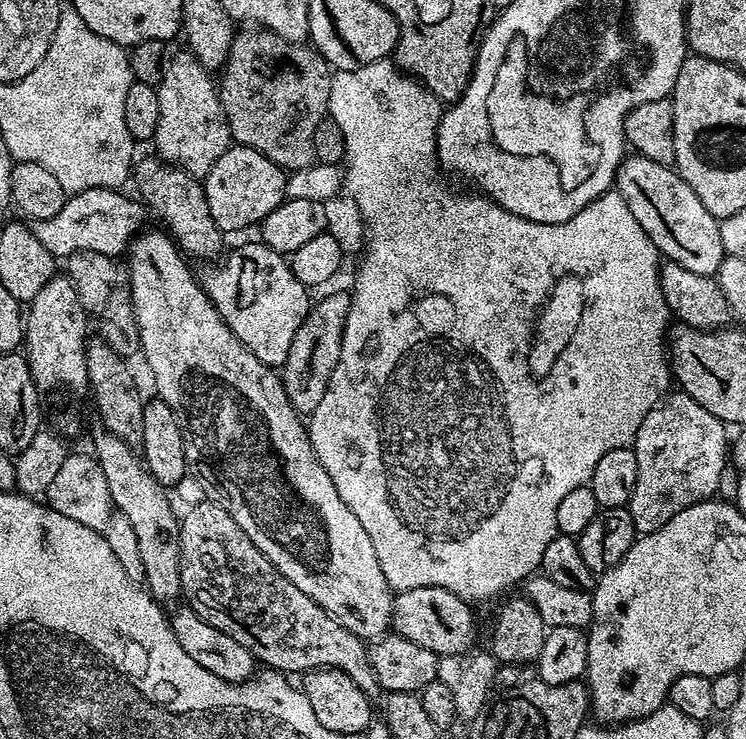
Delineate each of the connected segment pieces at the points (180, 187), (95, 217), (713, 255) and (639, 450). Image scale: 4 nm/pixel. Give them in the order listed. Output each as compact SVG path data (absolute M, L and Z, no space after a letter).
M149 154L145 160L135 161L134 184L135 180L136 188L140 191L139 199L146 205L147 211L151 215L153 212L165 224L161 225L187 257L197 256L200 260L208 260L211 256L221 255L220 247L223 246L226 236L210 215L203 183L197 177Z
M98 188L69 195L62 210L58 210L56 219L37 220L31 225L34 238L38 238L38 242L42 242L42 246L54 254L94 250L94 254L123 257L129 244L145 227L144 216L146 217L145 205L139 199L131 200L124 194L114 188Z
M625 155L616 172L614 188L626 206L630 206L630 214L634 214L638 226L650 234L650 242L654 242L665 261L677 263L696 274L715 277L726 255L720 220L698 202L698 194L690 190L675 167L650 162L645 156Z
M672 390L664 399L656 404L646 418L642 418L642 426L638 426L638 434L634 441L634 451L638 458L638 482L634 482L634 490L626 505L630 518L634 518L637 533L643 534L658 530L674 514L686 510L699 500L706 500L717 495L716 487L724 476L724 460L730 456L730 436L727 436L723 420L714 418L706 406L698 406L694 398L685 392Z

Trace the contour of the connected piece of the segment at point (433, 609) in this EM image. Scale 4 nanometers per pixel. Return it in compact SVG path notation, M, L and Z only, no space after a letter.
M438 586L405 588L393 595L390 628L395 635L410 642L418 642L418 646L426 646L426 650L430 650L438 657L460 655L463 657L476 640L476 616L472 613L472 608L473 605L469 601L445 588Z

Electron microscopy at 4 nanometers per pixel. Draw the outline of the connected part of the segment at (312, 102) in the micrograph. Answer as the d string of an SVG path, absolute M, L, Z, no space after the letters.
M248 26L232 37L226 67L218 76L220 105L226 114L233 141L266 154L270 162L289 173L314 163L314 130L328 116L333 69L315 48L304 42L284 40L259 26Z

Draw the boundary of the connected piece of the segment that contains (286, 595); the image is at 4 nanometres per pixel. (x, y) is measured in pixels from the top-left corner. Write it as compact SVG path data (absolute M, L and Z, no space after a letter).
M207 498L201 499L201 501L201 504L194 505L188 513L180 516L180 590L183 599L188 599L185 600L187 607L193 608L203 620L210 622L210 626L218 626L218 630L222 630L222 634L230 634L230 638L234 638L234 642L246 646L246 650L250 650L250 654L256 657L261 665L267 666L269 669L285 674L293 674L292 672L303 674L314 668L340 668L354 680L363 692L375 693L378 681L368 657L365 641L361 640L359 636L355 636L350 630L346 630L346 626L339 624L330 614L326 614L326 610L322 610L322 606L318 606L318 602L314 602L306 594L302 594L302 590L298 590L298 586L294 586L294 582L290 582L290 578L286 578L280 573L266 558L266 554L262 554L262 550L258 550L258 546L254 546L254 542L250 542L246 530L242 530L242 526L238 526L238 522L234 522L234 518L230 518L230 514L226 514L226 510L222 510L222 506L218 506L213 500Z

